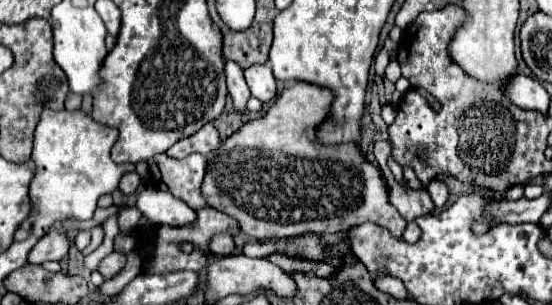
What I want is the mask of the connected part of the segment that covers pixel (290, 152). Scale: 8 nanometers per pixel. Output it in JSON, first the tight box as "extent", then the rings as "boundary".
{"extent":[201,82,407,240],"boundary":[[[295,82],[291,86],[285,86],[281,96],[265,112],[265,116],[243,124],[237,132],[233,132],[225,140],[225,144],[221,144],[219,152],[211,160],[207,160],[207,172],[201,184],[201,194],[205,202],[211,208],[217,208],[237,218],[241,230],[255,240],[289,238],[305,232],[317,232],[317,234],[339,232],[363,222],[381,224],[389,228],[391,234],[401,238],[407,222],[389,202],[387,188],[381,180],[379,170],[363,158],[363,154],[355,144],[323,146],[317,142],[315,130],[325,120],[331,100],[333,94],[327,88],[311,86],[307,82]]]}

